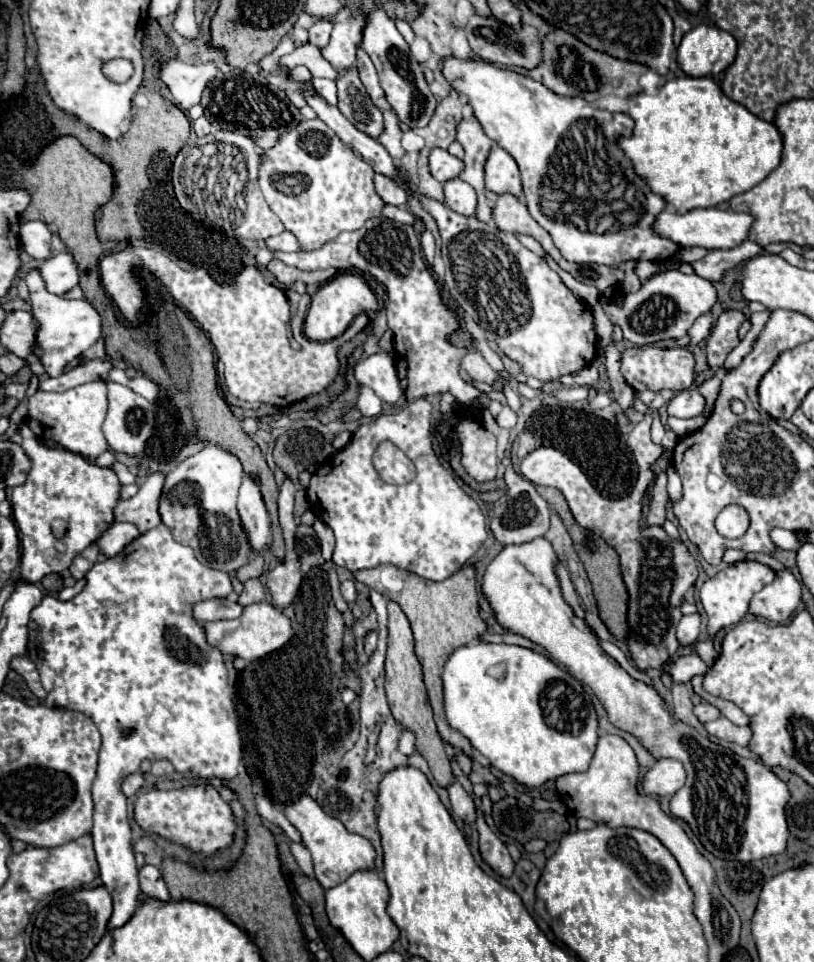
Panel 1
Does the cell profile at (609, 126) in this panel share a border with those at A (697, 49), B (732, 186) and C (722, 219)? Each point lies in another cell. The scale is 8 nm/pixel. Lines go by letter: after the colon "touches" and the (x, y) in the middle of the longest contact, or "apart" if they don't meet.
A: apart
B: touches (634, 165)
C: touches (662, 235)

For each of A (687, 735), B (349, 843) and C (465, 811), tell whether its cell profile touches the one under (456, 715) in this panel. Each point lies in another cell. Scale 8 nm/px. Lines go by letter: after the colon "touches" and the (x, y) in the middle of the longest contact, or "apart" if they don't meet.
A: touches (570, 674)
B: apart
C: apart

